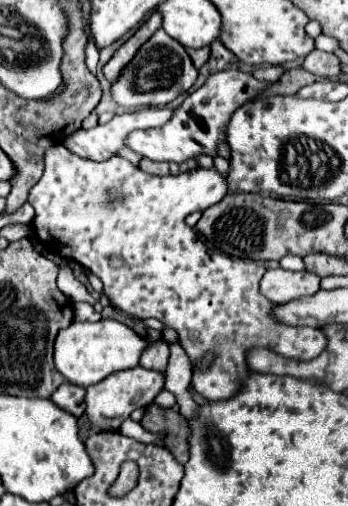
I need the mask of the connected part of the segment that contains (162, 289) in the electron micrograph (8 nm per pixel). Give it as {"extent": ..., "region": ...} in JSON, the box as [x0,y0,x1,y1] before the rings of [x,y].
{"extent":[29,145,327,401],"region":[[[55,145],[45,155],[45,171],[39,183],[29,193],[29,203],[35,209],[33,231],[45,251],[63,255],[65,259],[77,261],[93,271],[103,287],[109,301],[127,315],[137,319],[155,317],[175,329],[181,339],[181,347],[187,351],[191,361],[201,359],[207,351],[215,351],[215,363],[207,371],[193,367],[193,389],[205,401],[227,401],[243,385],[249,375],[247,353],[253,347],[271,349],[287,359],[309,361],[319,357],[327,347],[327,337],[315,327],[275,327],[275,321],[267,315],[273,303],[259,295],[259,279],[265,273],[255,261],[232,258],[222,252],[209,251],[205,242],[197,239],[197,233],[185,225],[185,217],[193,211],[205,211],[219,203],[227,195],[227,181],[215,169],[197,167],[179,175],[147,175],[139,167],[133,167],[127,159],[113,155],[107,161],[89,161],[73,155],[63,145]]]}

